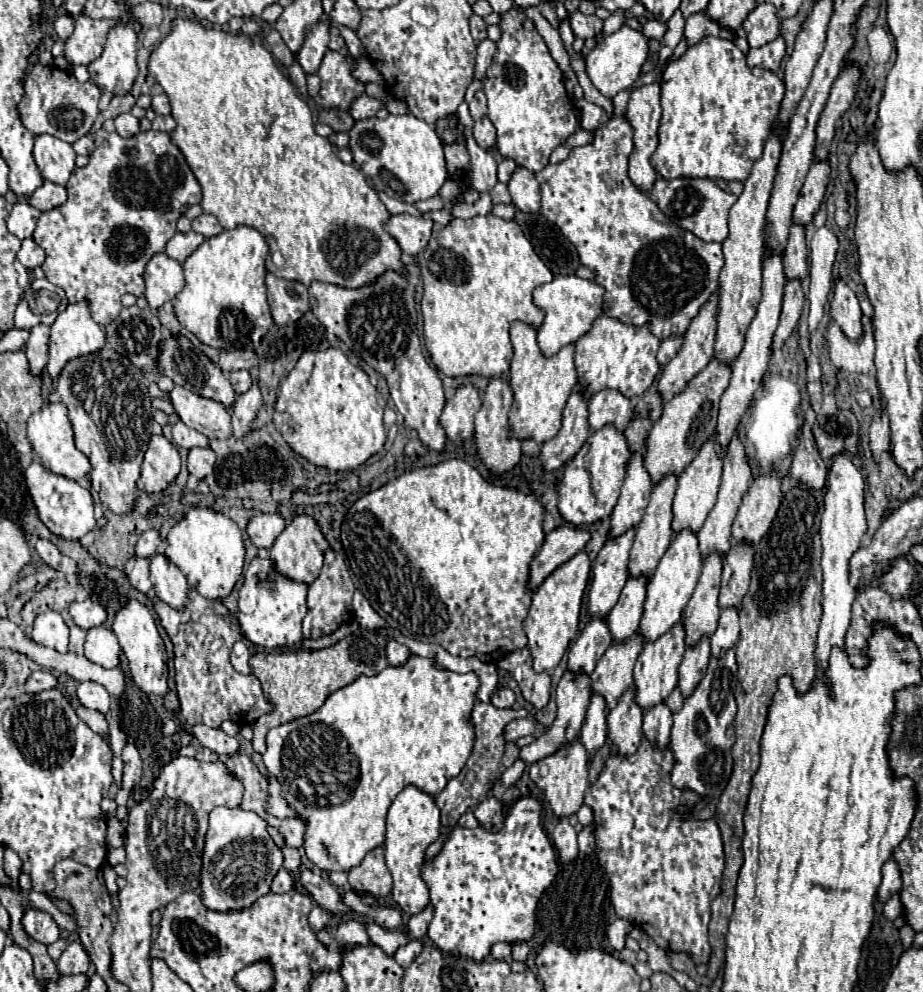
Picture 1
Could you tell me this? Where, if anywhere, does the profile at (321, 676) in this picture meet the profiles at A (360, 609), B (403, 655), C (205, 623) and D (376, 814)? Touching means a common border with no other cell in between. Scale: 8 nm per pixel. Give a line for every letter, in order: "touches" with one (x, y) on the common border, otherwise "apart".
A: touches (368, 630)
B: touches (386, 656)
C: touches (264, 697)
D: touches (320, 706)

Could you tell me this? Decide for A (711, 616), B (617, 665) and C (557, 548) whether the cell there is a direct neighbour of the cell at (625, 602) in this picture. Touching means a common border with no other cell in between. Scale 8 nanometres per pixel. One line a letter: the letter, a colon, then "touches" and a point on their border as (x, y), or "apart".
A: apart
B: touches (625, 637)
C: apart

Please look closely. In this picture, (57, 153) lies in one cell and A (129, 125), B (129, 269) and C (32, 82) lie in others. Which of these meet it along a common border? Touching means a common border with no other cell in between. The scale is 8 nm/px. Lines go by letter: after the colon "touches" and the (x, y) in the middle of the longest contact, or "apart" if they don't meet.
A: apart
B: touches (70, 175)
C: touches (55, 137)

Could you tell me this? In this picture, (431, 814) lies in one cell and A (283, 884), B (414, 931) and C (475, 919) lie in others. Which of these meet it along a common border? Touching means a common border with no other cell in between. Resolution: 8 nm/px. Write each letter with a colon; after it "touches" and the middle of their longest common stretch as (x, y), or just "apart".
A: apart
B: touches (418, 912)
C: touches (424, 881)

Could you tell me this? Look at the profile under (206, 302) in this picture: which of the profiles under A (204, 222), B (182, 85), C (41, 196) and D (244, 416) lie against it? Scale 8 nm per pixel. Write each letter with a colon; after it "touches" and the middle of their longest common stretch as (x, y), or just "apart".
A: touches (215, 235)
B: touches (260, 233)
C: apart
D: apart

